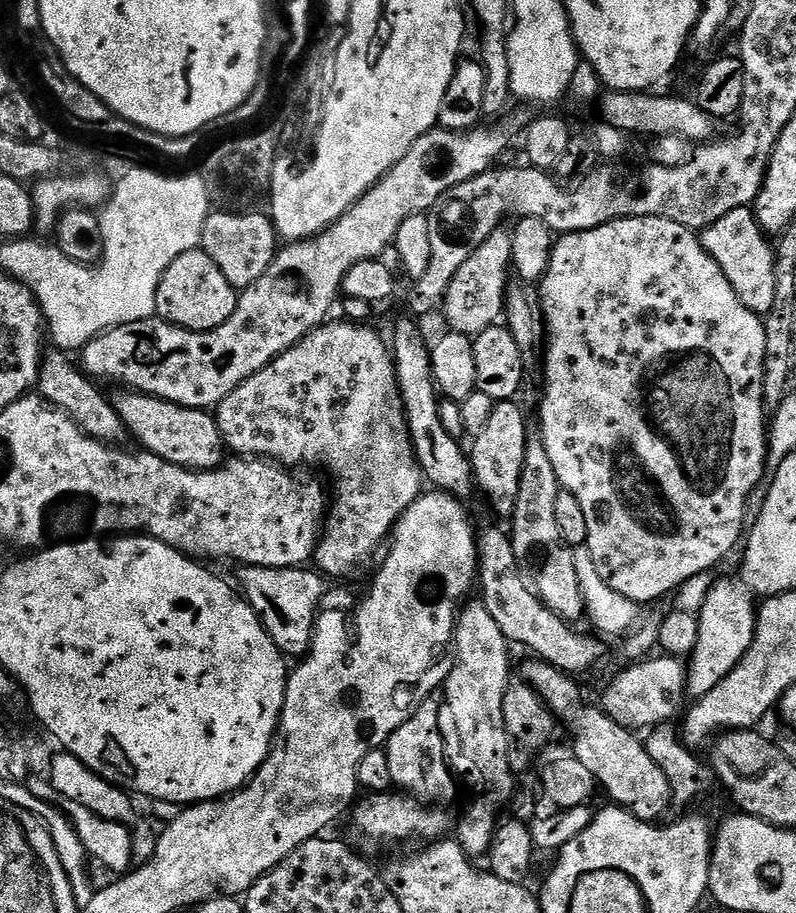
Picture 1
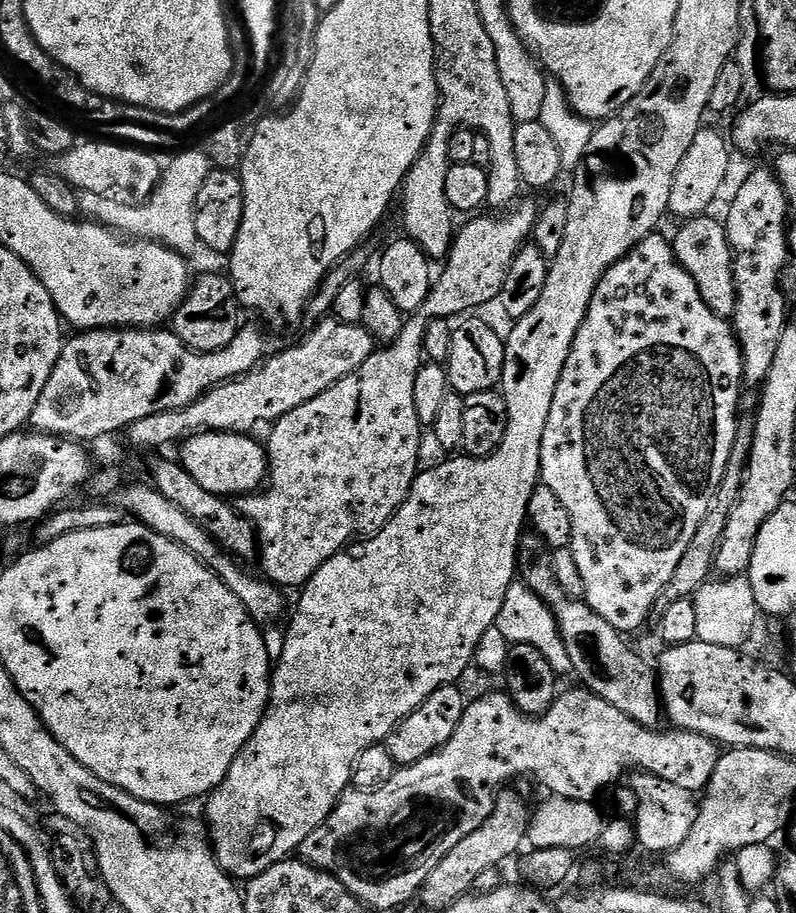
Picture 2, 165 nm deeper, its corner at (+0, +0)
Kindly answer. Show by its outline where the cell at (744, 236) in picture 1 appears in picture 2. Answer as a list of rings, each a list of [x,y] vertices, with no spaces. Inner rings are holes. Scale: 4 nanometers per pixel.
[[[705,214],[693,216],[691,220],[683,221],[679,227],[676,240],[674,236],[671,241],[677,264],[681,264],[690,278],[694,278],[702,300],[706,302],[706,306],[710,306],[710,310],[714,310],[714,314],[725,318],[735,317],[736,283],[732,269],[732,247],[723,223],[719,219],[715,220],[712,214]]]

